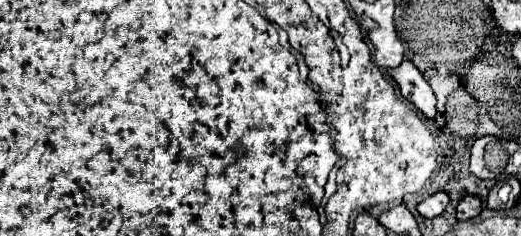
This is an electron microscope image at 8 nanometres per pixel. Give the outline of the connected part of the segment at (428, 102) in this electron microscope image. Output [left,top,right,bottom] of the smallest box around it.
[388,60,436,120]

